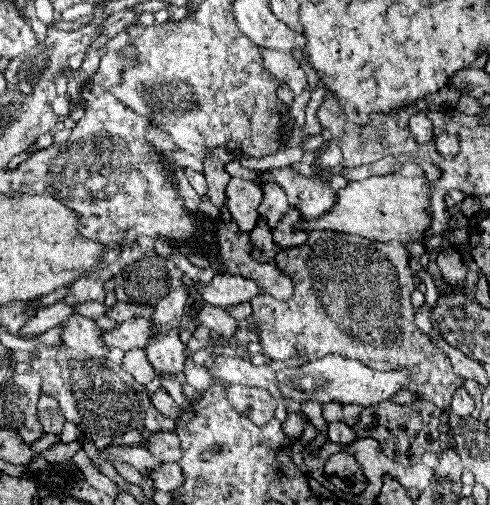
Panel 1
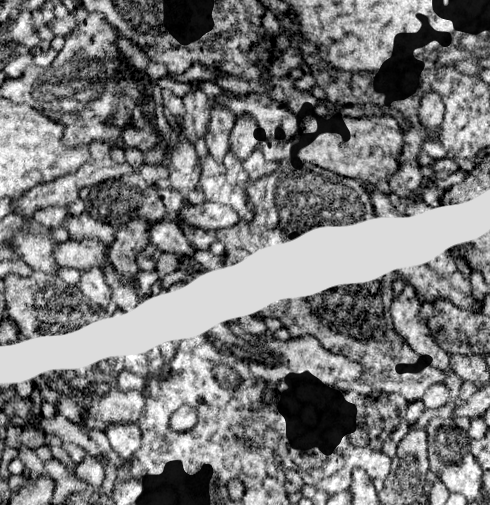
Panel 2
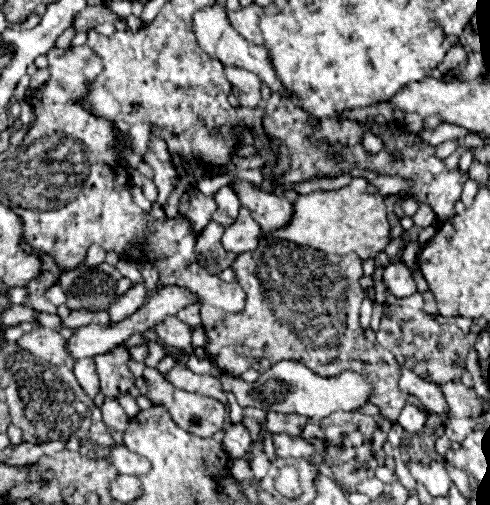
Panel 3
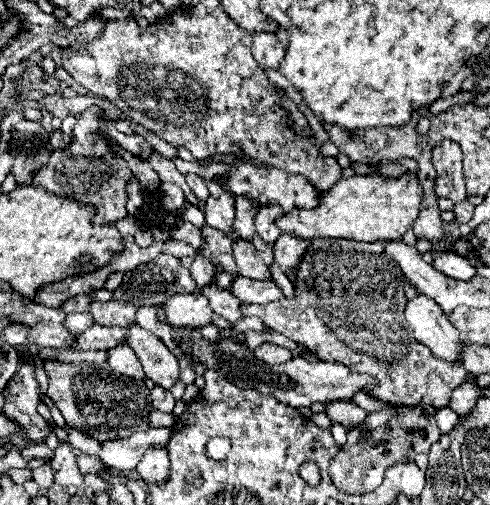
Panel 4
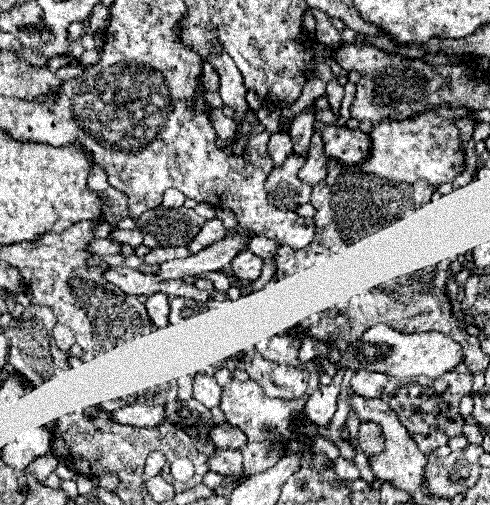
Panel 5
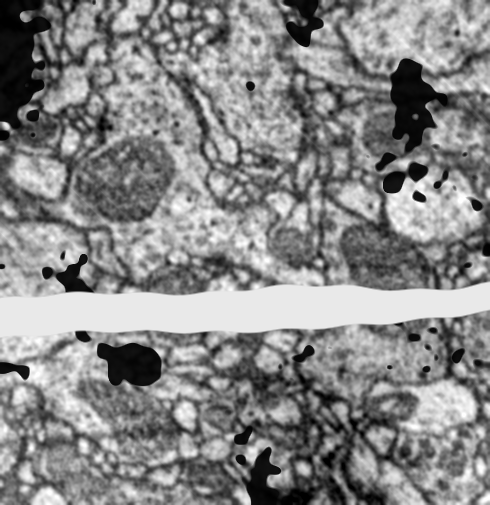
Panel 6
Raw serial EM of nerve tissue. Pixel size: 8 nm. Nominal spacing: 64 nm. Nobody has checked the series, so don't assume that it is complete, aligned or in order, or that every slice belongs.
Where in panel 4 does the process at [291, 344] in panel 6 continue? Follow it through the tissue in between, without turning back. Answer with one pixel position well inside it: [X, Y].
[225, 304]

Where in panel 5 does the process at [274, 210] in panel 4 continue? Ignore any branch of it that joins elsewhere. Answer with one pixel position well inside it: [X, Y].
[302, 126]

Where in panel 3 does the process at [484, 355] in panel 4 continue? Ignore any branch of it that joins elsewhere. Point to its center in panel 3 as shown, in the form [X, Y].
[465, 402]

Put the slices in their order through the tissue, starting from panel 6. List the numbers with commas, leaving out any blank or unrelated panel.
6, 5, 3, 1, 2, 4

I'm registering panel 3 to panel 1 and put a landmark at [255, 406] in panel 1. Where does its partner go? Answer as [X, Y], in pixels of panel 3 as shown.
[201, 415]

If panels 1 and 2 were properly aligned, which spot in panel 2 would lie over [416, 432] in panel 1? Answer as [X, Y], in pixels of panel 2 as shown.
[385, 420]

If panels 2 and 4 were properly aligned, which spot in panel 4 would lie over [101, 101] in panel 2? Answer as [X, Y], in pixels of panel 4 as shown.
[122, 185]

